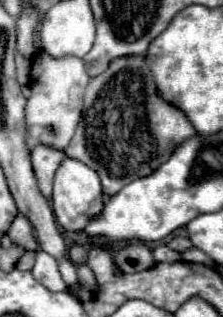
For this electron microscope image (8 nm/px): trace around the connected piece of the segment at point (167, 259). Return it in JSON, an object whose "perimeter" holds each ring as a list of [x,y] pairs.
{"perimeter":[[[160,245],[160,247],[154,249],[154,263],[156,265],[160,265],[160,263],[176,263],[180,259],[182,259],[182,255],[178,251],[166,247],[166,245]]]}

